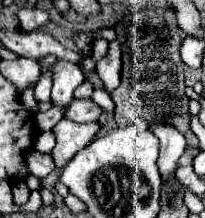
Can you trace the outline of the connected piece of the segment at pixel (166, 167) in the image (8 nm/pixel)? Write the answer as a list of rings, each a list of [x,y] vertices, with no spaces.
[[[147,123],[149,129],[153,131],[153,135],[157,135],[157,139],[161,141],[161,155],[159,155],[159,171],[161,177],[171,177],[173,171],[179,167],[179,159],[185,151],[185,137],[169,123]]]

